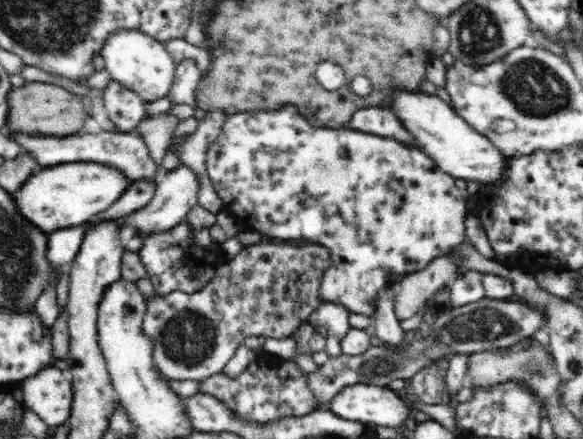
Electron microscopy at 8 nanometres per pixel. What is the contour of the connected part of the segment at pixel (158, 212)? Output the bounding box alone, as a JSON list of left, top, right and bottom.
[120,164,199,239]

